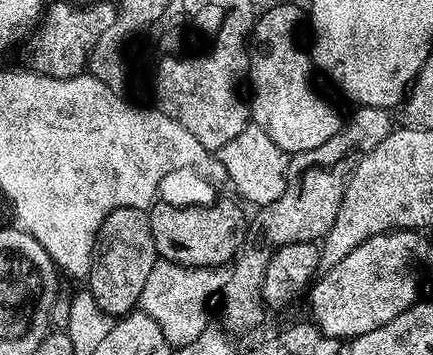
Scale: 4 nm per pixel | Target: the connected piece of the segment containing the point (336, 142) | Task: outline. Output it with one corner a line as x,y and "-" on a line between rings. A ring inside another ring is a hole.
366,105
352,110
353,118
344,122
343,128
337,132
337,136
327,139
324,149
312,149
296,154
292,158
291,165
296,172
286,180
283,195
275,199
275,203
262,205
252,214
247,225
244,244
242,244
235,260
231,265
231,272
227,283
221,289
219,302
221,301
221,317
224,328
234,334
245,333
248,329
253,329
267,314
266,306
261,299
263,291
263,275
267,275
267,263
271,263
271,255
281,245
287,243
307,243
308,241
317,243
331,231
335,223
335,215
339,215
339,209
311,209
309,201
315,201
315,197
299,197
299,173
307,171
307,167
315,167
317,163
335,163
346,151
351,151
357,161
361,161
387,135
395,128
393,113
387,109
379,107
367,107
-
294,165
294,167
293,167
-
234,329
234,331
232,330

